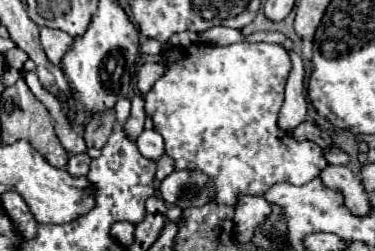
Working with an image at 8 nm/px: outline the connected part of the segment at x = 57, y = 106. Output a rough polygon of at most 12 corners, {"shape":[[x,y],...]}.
{"shape":[[36,73],[20,75],[49,110],[55,132],[70,154],[86,152],[82,135],[70,126],[60,102],[43,89]]}

